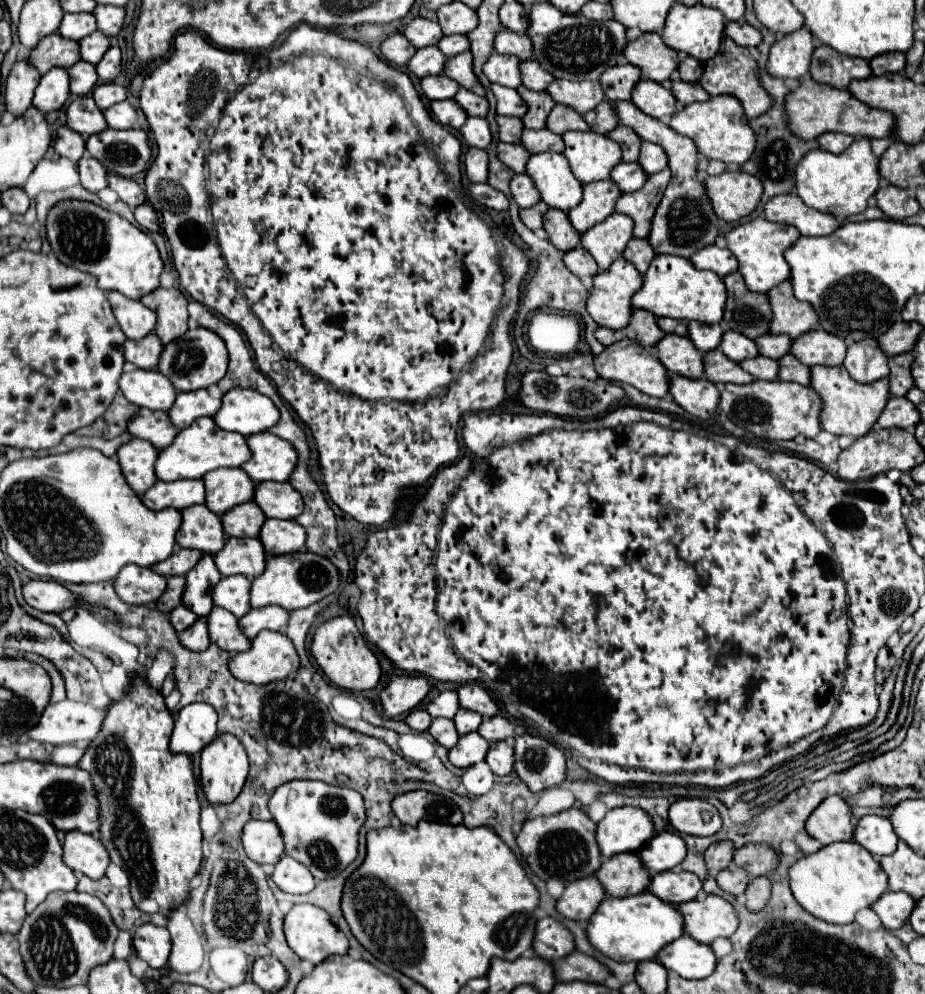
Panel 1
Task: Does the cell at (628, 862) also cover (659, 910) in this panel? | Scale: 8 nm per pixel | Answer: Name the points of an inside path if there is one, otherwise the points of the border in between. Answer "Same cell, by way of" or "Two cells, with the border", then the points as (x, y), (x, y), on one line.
Two cells, with the border (607, 895), (614, 898), (625, 898), (628, 896), (633, 896), (648, 891)

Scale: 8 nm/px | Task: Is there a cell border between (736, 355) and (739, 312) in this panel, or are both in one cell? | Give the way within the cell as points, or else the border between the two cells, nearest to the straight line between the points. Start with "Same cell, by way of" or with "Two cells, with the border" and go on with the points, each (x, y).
Two cells, with the border (725, 328), (730, 329), (734, 332), (739, 332), (740, 334), (747, 336), (747, 339), (754, 340)

